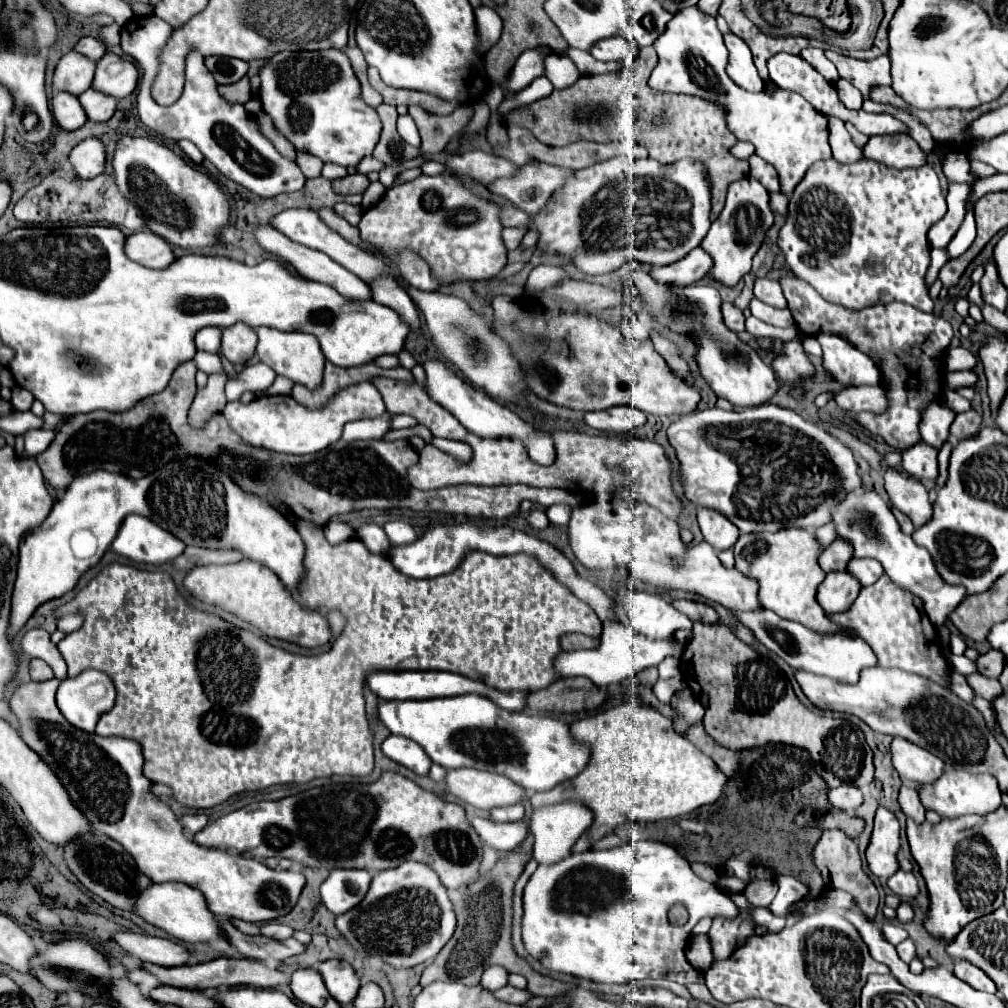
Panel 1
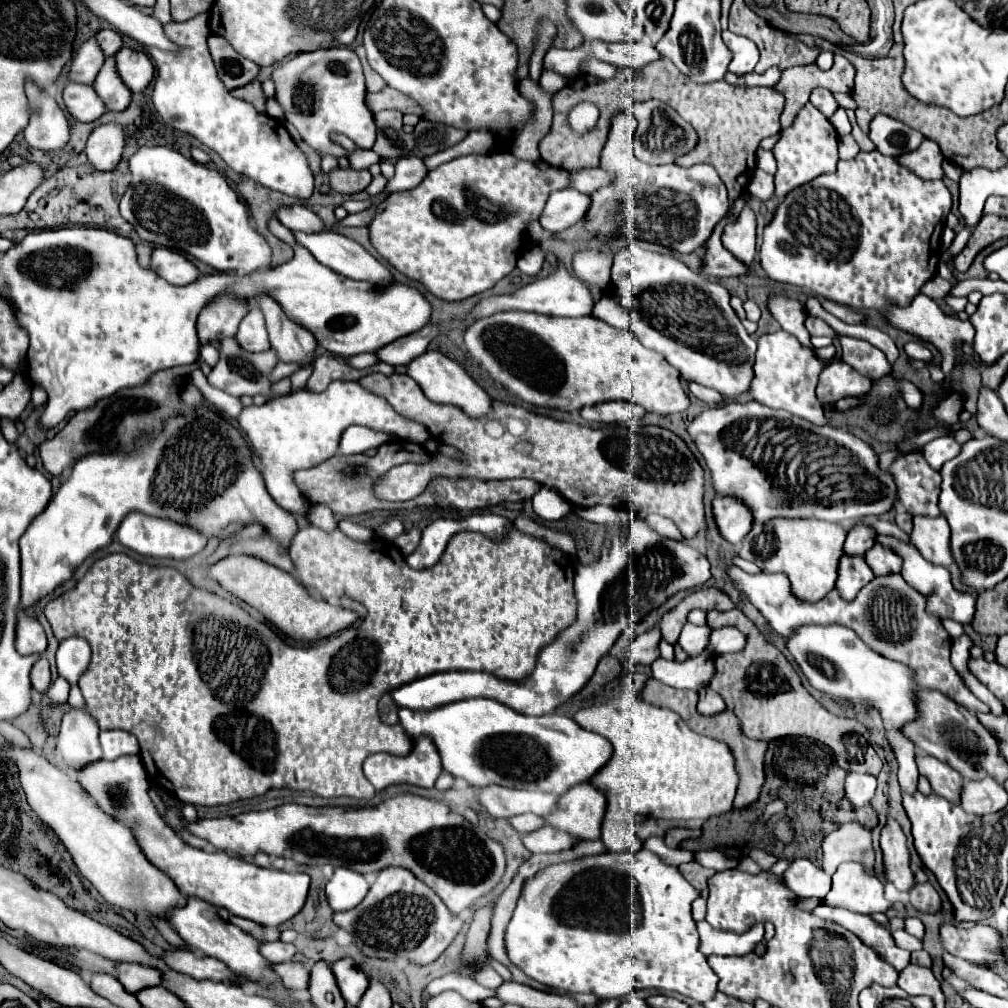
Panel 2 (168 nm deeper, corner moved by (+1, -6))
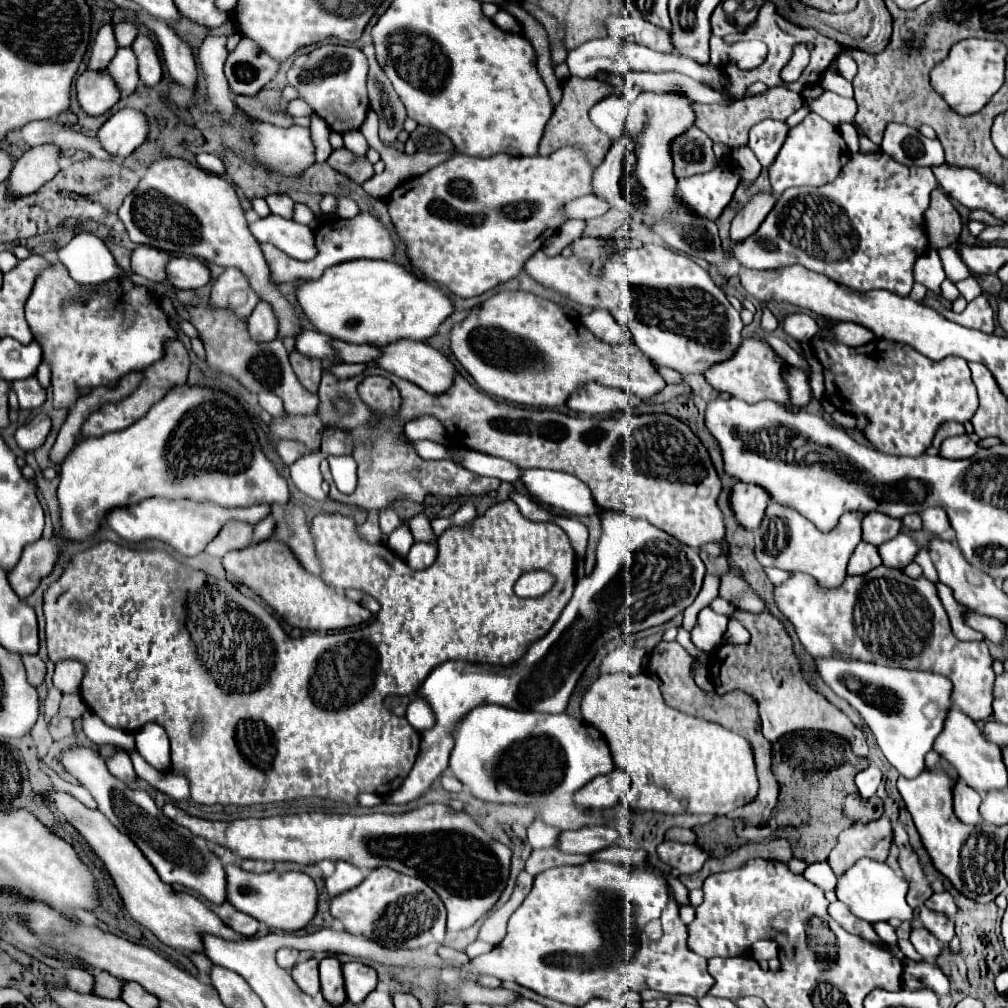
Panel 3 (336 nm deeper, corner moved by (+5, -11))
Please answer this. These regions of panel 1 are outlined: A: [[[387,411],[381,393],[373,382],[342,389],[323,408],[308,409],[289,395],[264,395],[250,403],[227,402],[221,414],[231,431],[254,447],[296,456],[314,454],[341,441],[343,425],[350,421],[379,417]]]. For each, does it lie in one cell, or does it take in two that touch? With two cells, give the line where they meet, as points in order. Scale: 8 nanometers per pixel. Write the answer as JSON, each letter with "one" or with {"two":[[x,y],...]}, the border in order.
{"A":"one"}

